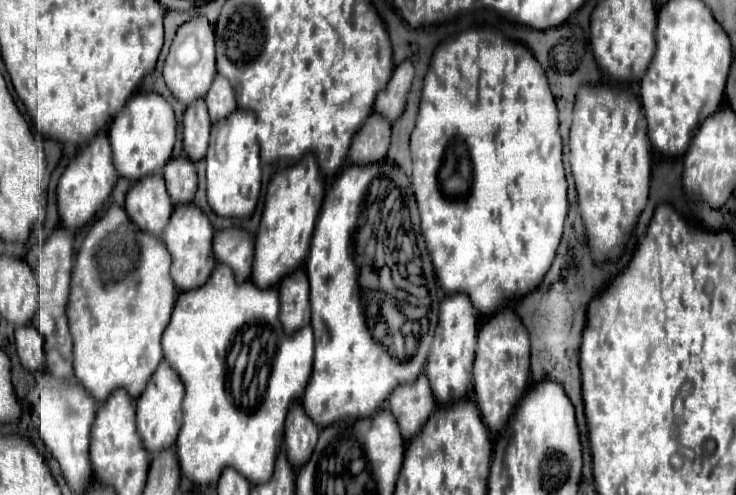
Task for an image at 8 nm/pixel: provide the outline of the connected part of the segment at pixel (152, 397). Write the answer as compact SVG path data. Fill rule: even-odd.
M162 361L152 375L148 387L136 401L136 429L142 439L142 445L148 453L158 453L164 449L172 449L176 445L176 437L182 425L182 399L184 399L184 385L180 377Z

